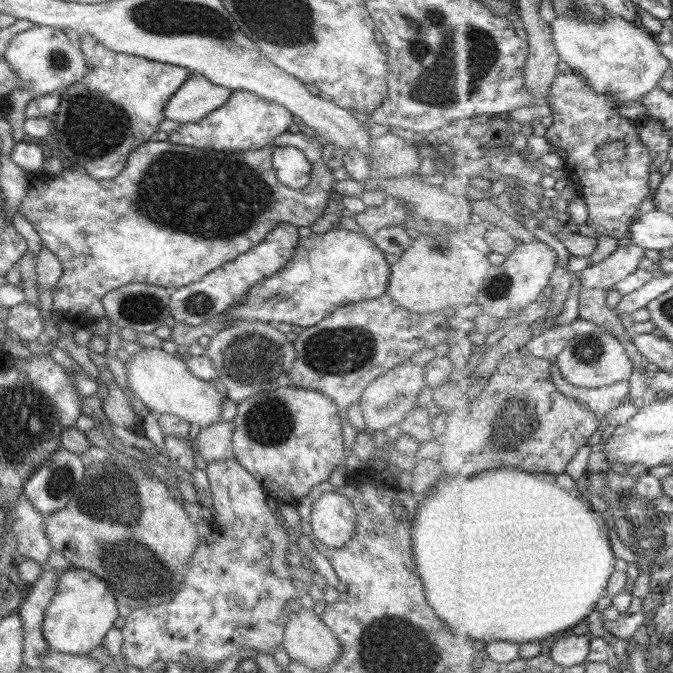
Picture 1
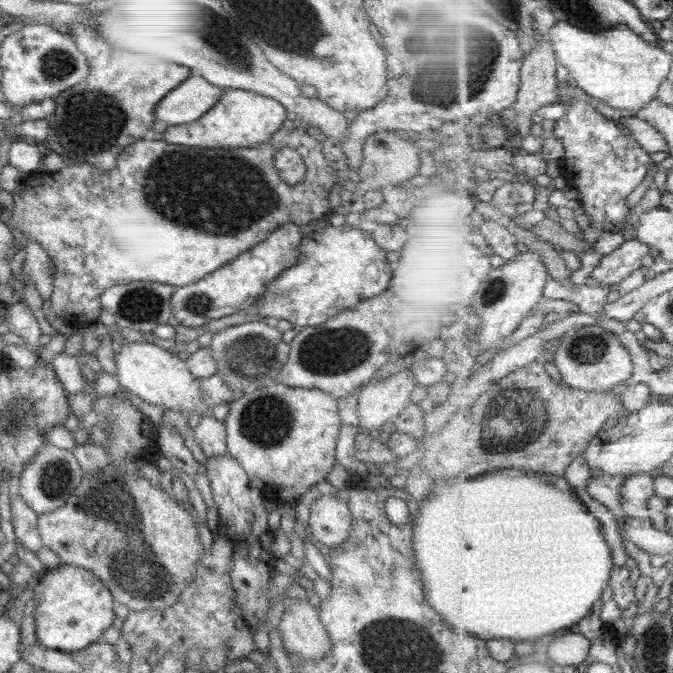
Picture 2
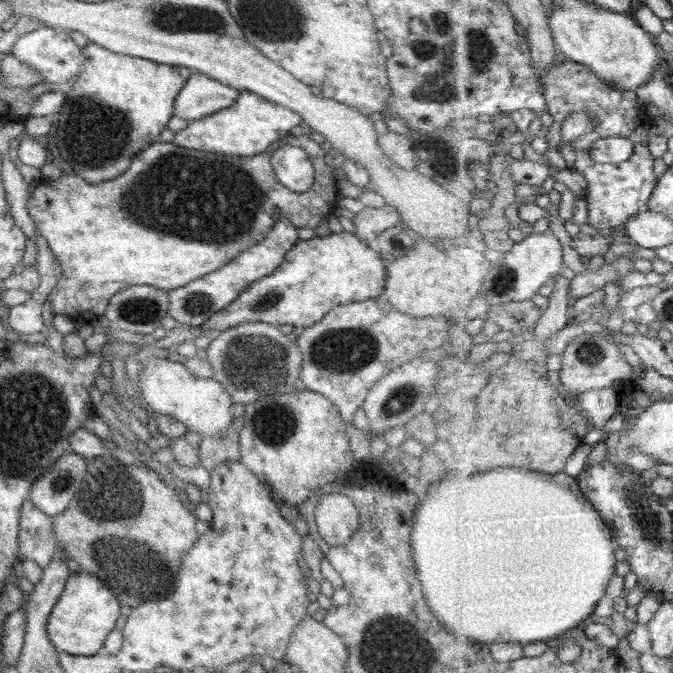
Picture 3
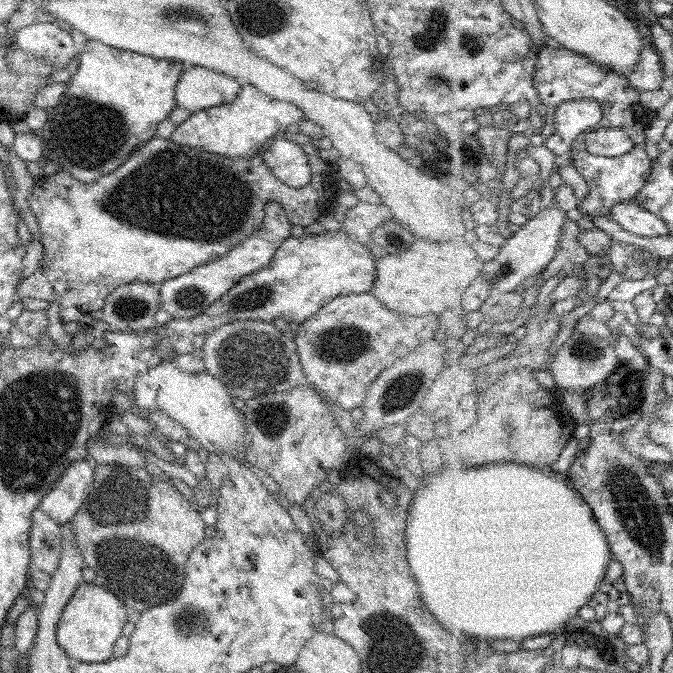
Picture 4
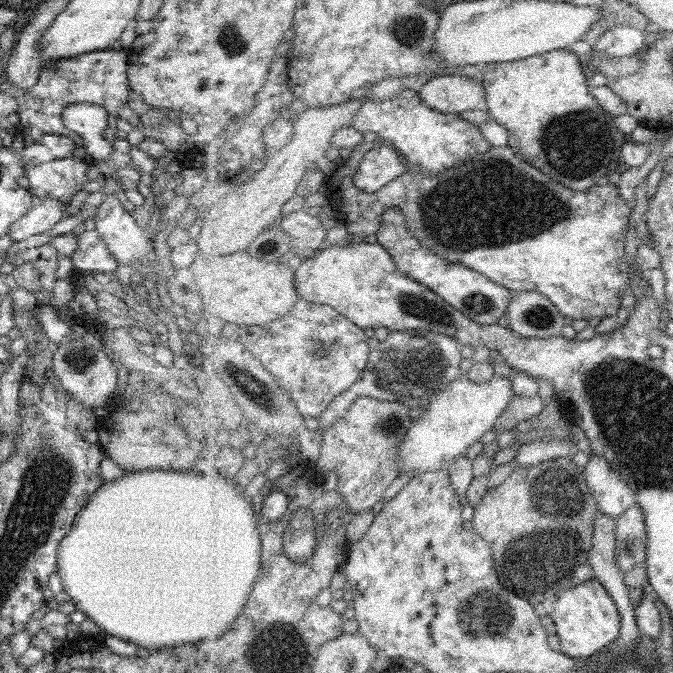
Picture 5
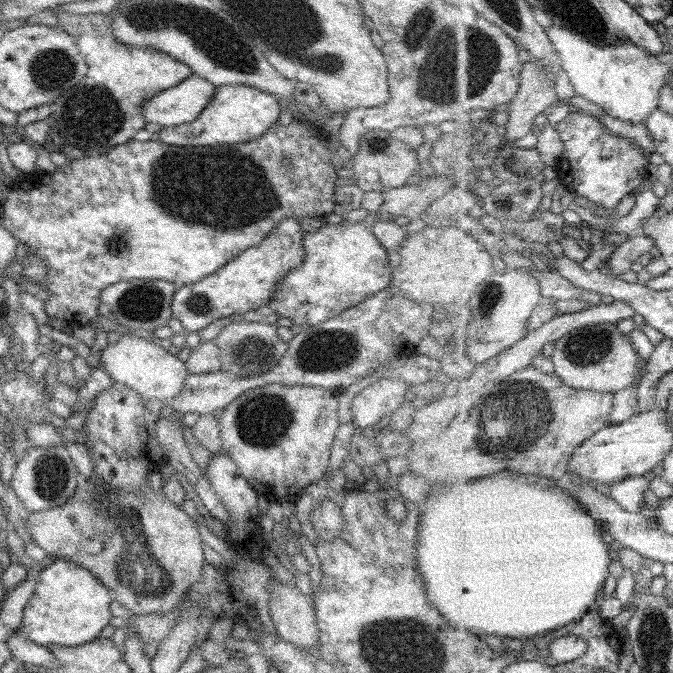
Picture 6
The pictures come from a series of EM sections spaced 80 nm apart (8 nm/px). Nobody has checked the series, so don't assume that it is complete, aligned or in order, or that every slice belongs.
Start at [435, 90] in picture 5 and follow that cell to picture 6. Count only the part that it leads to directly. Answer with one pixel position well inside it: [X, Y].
[181, 104]

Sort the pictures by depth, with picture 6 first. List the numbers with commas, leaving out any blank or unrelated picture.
6, 2, 1, 3, 4, 5

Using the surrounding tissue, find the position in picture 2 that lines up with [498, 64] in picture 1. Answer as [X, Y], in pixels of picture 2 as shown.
[498, 64]

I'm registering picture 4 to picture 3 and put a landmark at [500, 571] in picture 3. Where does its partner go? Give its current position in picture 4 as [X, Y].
[494, 565]

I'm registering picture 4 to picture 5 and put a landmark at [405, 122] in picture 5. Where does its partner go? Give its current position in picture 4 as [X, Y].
[261, 116]

